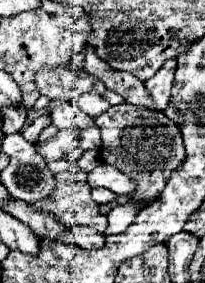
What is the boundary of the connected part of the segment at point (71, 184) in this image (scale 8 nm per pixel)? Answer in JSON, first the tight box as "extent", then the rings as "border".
{"extent":[33,168,107,232],"border":[[[71,168],[65,174],[57,174],[57,188],[53,194],[33,206],[55,214],[63,226],[85,224],[97,232],[105,232],[107,216],[99,214],[99,204],[91,198],[91,186],[85,178],[87,172],[81,168]]]}

